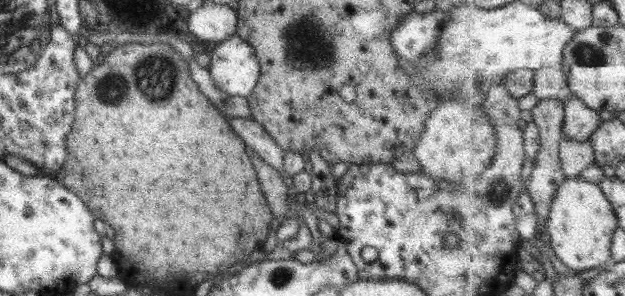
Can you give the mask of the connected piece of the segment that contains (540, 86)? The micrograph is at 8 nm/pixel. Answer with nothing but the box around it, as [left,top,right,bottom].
[533,67,574,101]

